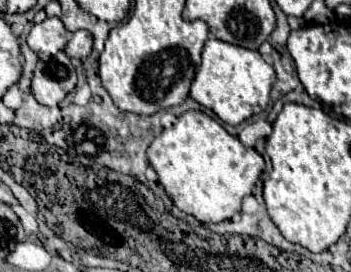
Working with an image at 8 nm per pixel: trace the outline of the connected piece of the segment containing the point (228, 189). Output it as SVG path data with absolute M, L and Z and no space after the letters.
M200 110L184 112L172 128L156 136L148 148L148 160L170 200L204 224L216 224L240 212L244 196L252 192L264 170L264 158L254 148L244 146Z

